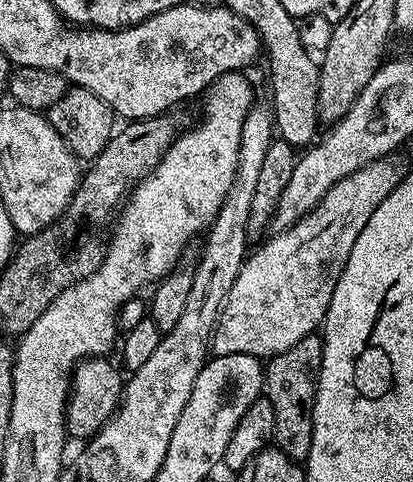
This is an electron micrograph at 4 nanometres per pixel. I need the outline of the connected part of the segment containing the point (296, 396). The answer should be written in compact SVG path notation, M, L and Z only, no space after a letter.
M313 333L302 337L298 345L290 345L286 353L278 353L267 360L264 371L266 398L274 405L274 443L282 453L297 461L307 460L314 433L312 414L316 400L316 382L324 366L324 340Z

